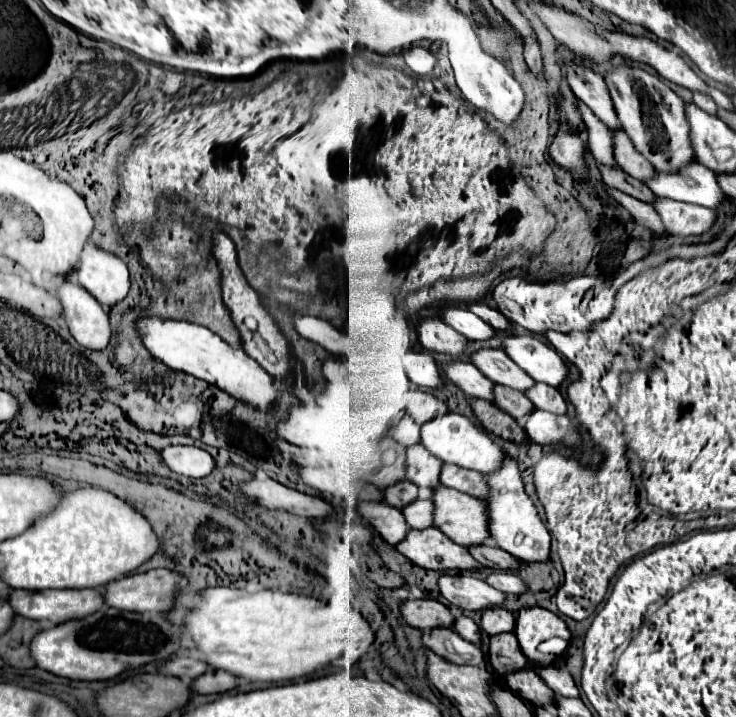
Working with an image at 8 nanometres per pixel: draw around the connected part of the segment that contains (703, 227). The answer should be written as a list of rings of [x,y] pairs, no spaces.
[[[655,196],[655,202],[651,202],[651,206],[655,206],[655,212],[659,214],[669,234],[701,236],[713,226],[715,220],[715,210],[687,202],[675,202],[671,198]]]

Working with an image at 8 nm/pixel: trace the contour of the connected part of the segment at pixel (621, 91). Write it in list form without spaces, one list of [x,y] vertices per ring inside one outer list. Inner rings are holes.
[[[619,64],[607,70],[603,80],[611,96],[619,124],[623,132],[631,138],[639,154],[643,154],[657,170],[667,170],[667,172],[677,172],[683,164],[693,162],[683,100],[661,78],[651,76],[641,68]]]

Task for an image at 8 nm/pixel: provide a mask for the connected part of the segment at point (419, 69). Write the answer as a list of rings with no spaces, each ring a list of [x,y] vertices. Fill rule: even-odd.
[[[413,46],[413,48],[405,50],[403,52],[403,60],[405,60],[407,68],[417,76],[431,74],[431,70],[435,66],[435,56],[429,50],[421,48],[421,46]]]

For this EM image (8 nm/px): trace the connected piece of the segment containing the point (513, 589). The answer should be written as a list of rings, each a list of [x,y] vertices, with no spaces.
[[[493,572],[487,576],[487,584],[495,586],[501,592],[511,592],[511,594],[523,594],[527,588],[521,578],[509,572]]]

